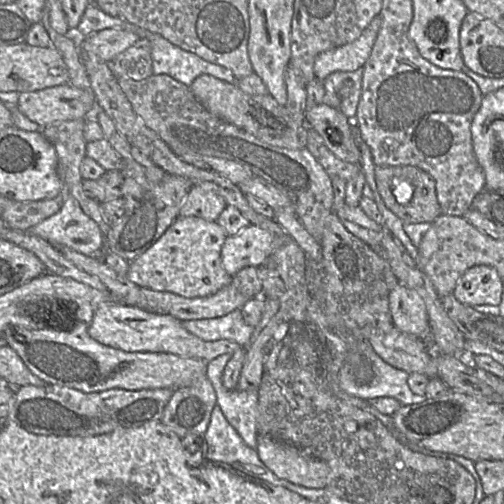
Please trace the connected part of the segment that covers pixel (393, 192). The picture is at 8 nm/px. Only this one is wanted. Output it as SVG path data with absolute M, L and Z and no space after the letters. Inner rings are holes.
M377 166L376 188L386 206L406 223L434 222L441 214L433 177L414 166Z

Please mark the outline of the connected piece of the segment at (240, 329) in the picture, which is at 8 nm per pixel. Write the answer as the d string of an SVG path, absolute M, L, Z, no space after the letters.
M241 309L222 317L181 322L187 331L204 341L226 339L236 342L243 348L250 344L255 329L244 321Z

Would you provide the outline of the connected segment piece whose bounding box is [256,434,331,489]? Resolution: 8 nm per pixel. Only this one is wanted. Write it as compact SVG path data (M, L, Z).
M258 434L256 451L277 477L293 484L319 489L325 488L330 481L327 463L298 447Z

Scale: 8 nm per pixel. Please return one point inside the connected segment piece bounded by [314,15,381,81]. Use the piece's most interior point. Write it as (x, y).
(348, 58)

